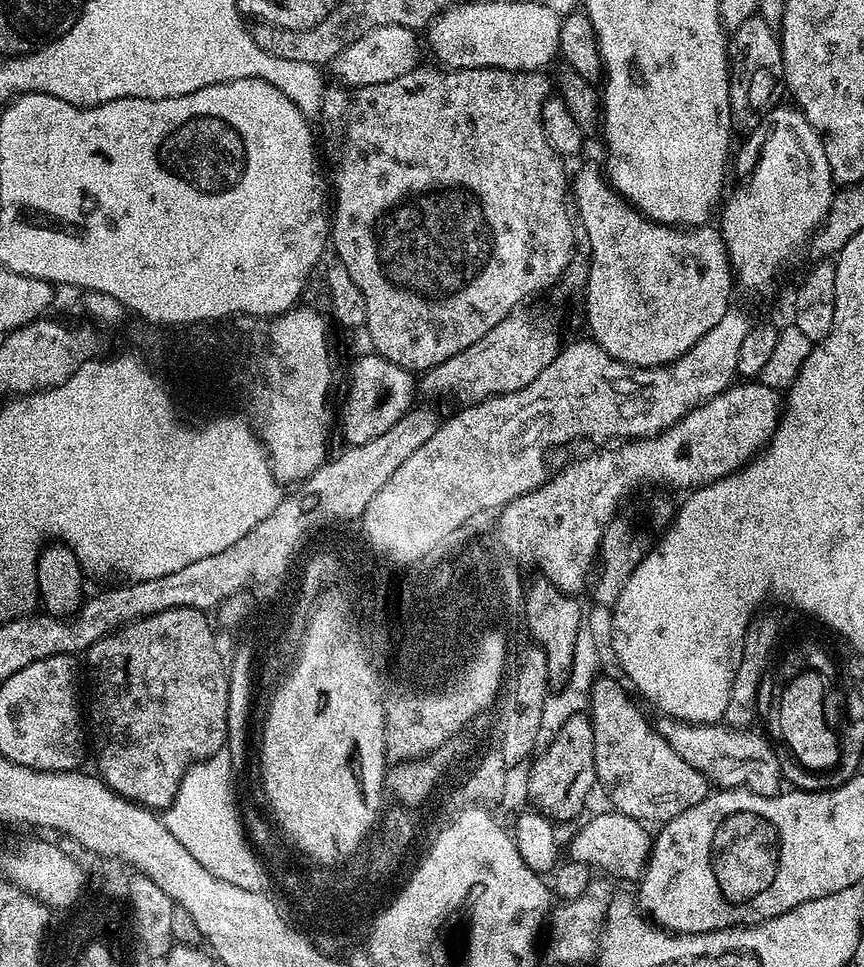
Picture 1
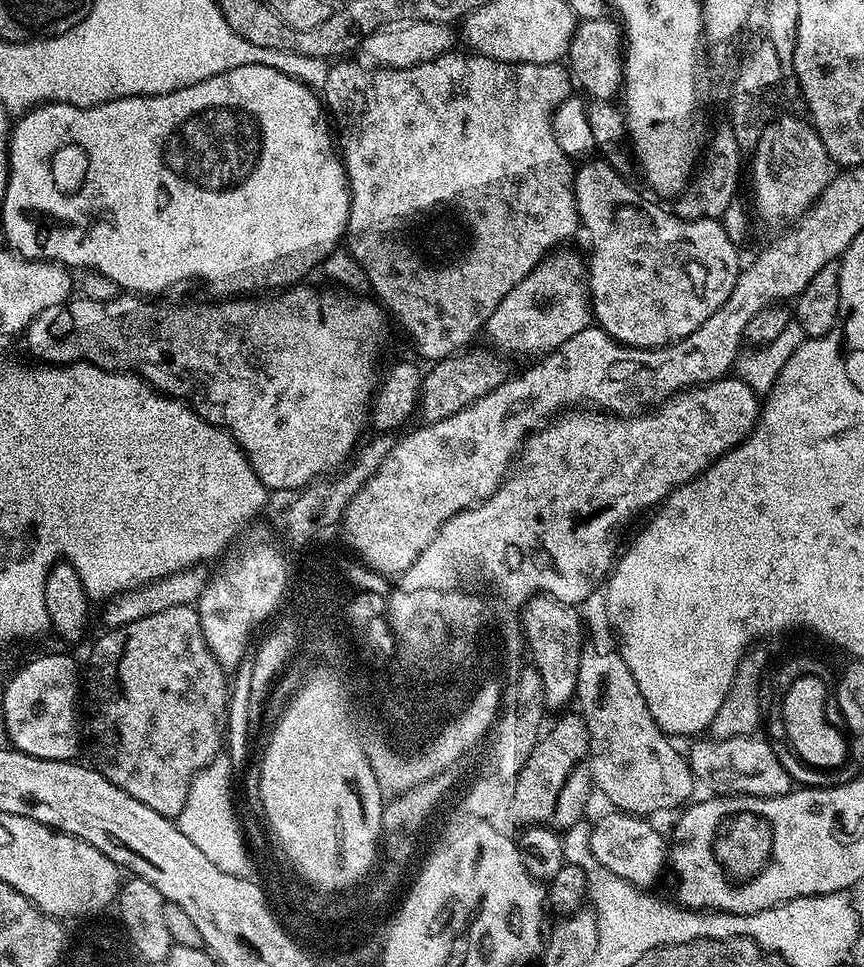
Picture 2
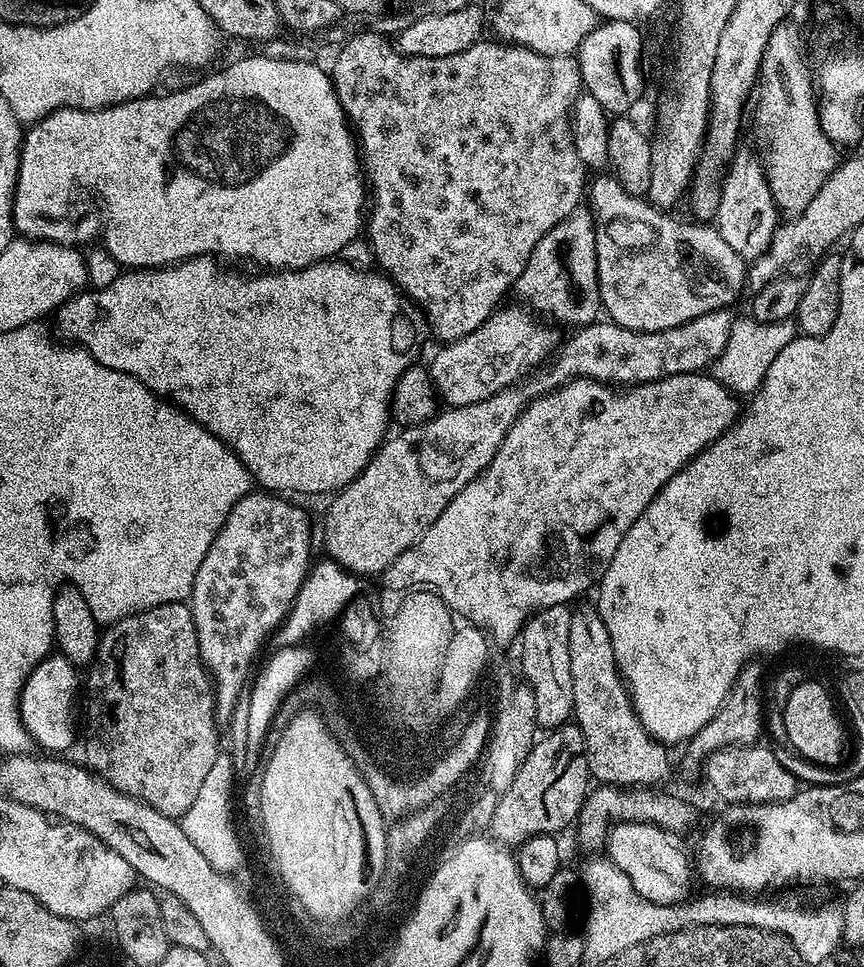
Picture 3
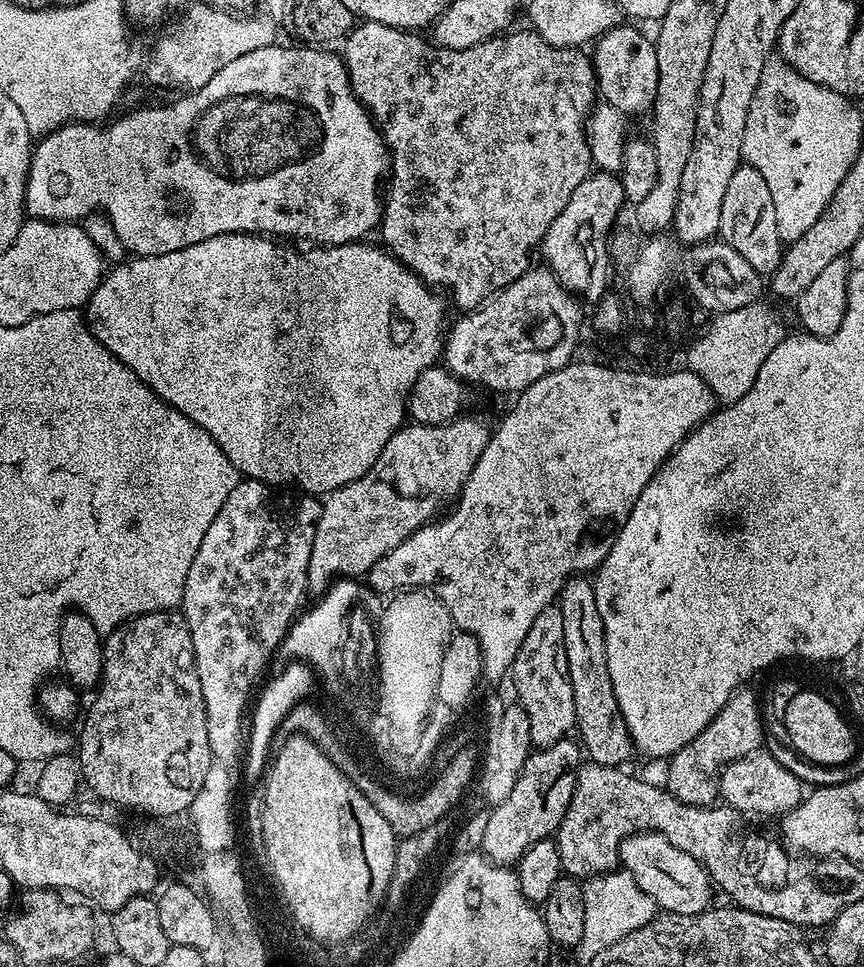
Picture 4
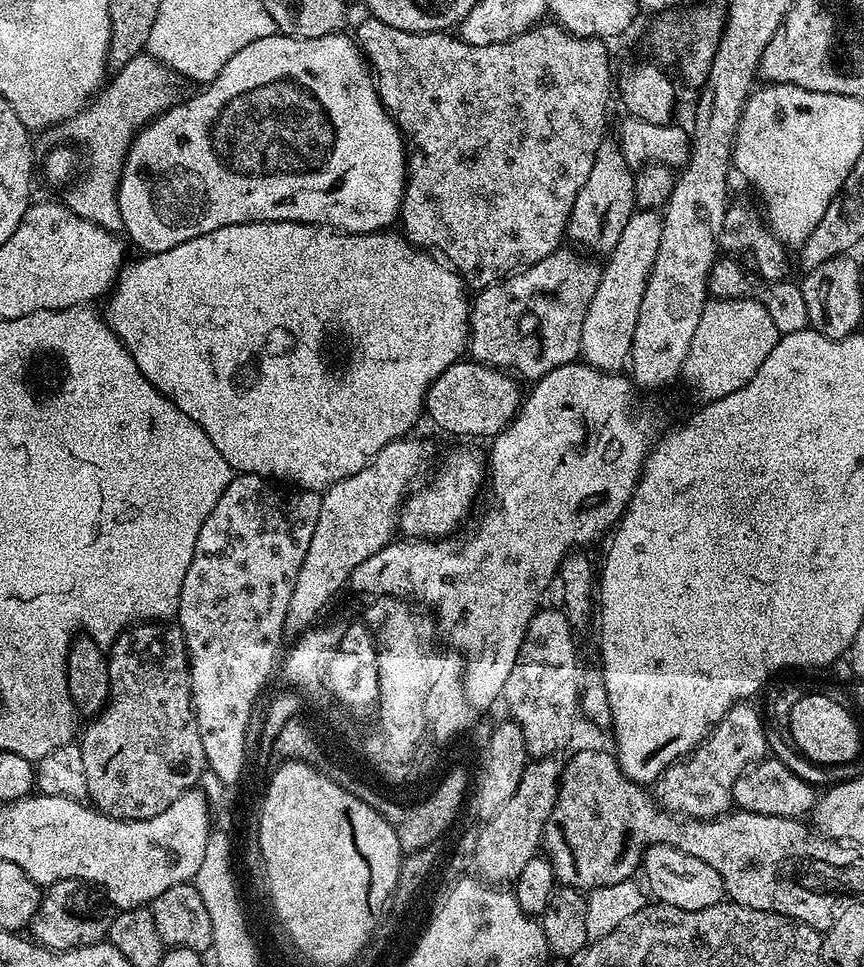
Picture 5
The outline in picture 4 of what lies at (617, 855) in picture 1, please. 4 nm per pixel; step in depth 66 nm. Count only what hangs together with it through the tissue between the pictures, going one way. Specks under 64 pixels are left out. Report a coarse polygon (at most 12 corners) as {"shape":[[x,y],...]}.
{"shape":[[636,832],[620,847],[623,871],[657,909],[708,911],[714,885],[661,832]]}

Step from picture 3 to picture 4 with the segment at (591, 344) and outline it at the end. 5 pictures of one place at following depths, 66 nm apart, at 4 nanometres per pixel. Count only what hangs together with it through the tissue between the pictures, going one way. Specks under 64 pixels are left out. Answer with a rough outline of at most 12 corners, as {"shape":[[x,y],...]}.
{"shape":[[490,424],[401,426],[323,497],[309,593],[363,577],[470,478]]}

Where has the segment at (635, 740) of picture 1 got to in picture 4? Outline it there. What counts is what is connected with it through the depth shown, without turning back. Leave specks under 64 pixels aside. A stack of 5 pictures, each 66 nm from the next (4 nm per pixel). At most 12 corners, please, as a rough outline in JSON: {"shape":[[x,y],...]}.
{"shape":[[595,583],[562,586],[566,666],[587,759],[634,756],[610,666]]}

